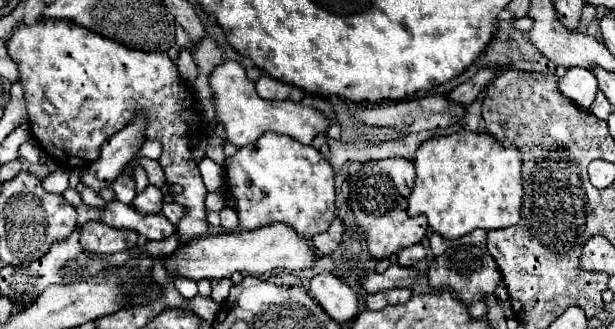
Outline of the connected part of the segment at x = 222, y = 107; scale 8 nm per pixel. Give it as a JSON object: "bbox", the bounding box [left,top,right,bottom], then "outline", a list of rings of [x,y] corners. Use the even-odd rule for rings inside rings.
{"bbox":[209,60,329,148],"outline":[[[223,60],[209,74],[209,88],[213,94],[213,106],[219,124],[225,128],[227,140],[237,148],[255,142],[265,132],[287,134],[301,144],[311,144],[317,134],[325,134],[329,120],[315,108],[297,104],[297,102],[281,102],[281,100],[263,100],[255,92],[255,84],[245,76],[245,70],[235,60]]]}

